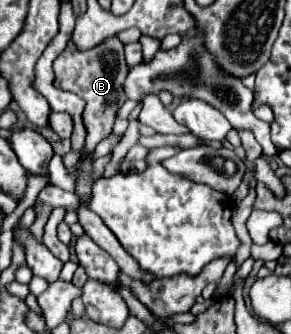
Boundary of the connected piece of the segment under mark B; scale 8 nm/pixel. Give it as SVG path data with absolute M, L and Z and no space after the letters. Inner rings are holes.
M112 35L104 39L100 45L88 51L78 51L72 41L68 41L66 49L56 57L54 61L54 73L56 73L56 87L62 87L64 91L78 93L86 101L86 109L82 113L84 125L86 125L86 143L84 143L84 153L92 155L96 145L112 133L118 109L124 105L126 91L124 91L124 81L128 73L128 65L124 59L124 43ZM110 55L110 63L108 63Z

